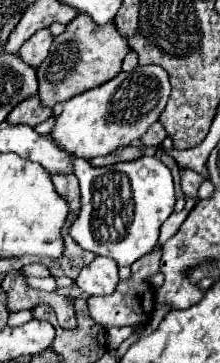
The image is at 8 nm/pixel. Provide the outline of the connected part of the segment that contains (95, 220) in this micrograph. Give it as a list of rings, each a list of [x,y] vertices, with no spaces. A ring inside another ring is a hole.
[[[141,156],[135,162],[103,168],[95,168],[87,160],[75,160],[75,176],[81,188],[81,208],[69,226],[69,236],[83,250],[113,258],[117,266],[131,266],[153,252],[159,228],[175,206],[171,170],[157,156]]]

